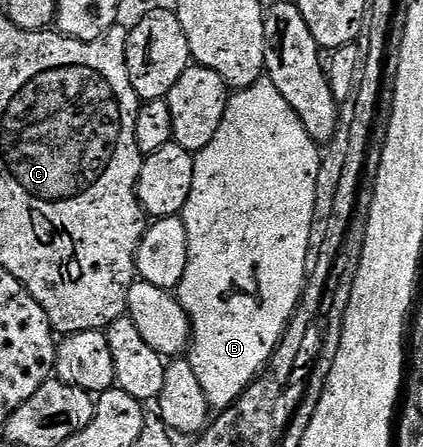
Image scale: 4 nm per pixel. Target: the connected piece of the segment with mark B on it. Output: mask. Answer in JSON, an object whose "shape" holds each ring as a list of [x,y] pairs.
{"shape":[[[261,76],[257,82],[250,84],[245,90],[236,90],[229,97],[228,107],[222,116],[222,124],[218,124],[218,132],[214,132],[214,140],[210,140],[210,144],[206,144],[206,148],[202,148],[200,153],[195,155],[194,184],[190,188],[190,196],[186,200],[182,215],[188,241],[188,255],[186,256],[186,272],[178,287],[178,301],[183,310],[187,312],[188,322],[192,325],[190,361],[194,368],[194,376],[198,376],[198,384],[202,384],[202,392],[206,394],[209,407],[231,406],[236,397],[256,381],[258,375],[271,360],[272,353],[276,351],[276,345],[279,344],[280,337],[284,335],[284,329],[292,319],[292,313],[296,311],[301,294],[304,293],[304,283],[310,269],[310,251],[314,246],[312,223],[316,221],[316,185],[322,165],[322,150],[321,154],[320,150],[321,147],[306,132],[306,128],[302,128],[302,120],[298,120],[294,108],[286,104],[286,96],[282,96],[282,92],[274,88],[274,84],[268,77]]]}

